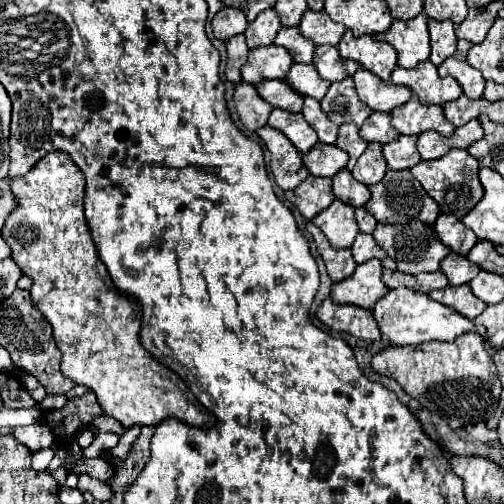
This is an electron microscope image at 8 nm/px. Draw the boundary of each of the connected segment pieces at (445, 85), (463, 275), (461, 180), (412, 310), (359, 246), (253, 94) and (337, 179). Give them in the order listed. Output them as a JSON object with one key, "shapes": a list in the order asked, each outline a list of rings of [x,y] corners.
{"shapes":[[[[423,61],[413,69],[395,67],[391,81],[395,85],[407,85],[423,105],[445,105],[463,93],[453,77],[439,77],[431,61]]],[[[449,253],[443,261],[441,261],[441,271],[447,275],[449,285],[457,287],[463,283],[469,283],[481,269],[471,263],[467,257],[457,255],[457,253]]],[[[453,149],[435,161],[421,161],[411,169],[411,173],[423,185],[423,189],[439,203],[441,213],[461,219],[483,199],[483,185],[479,183],[479,163],[463,149]]],[[[391,289],[373,309],[379,331],[393,345],[419,345],[425,341],[453,341],[465,331],[475,331],[485,341],[485,327],[475,325],[471,319],[463,317],[455,309],[449,309],[437,301],[431,301],[423,293],[413,293],[411,289]]],[[[359,233],[359,235],[357,235],[351,251],[353,251],[353,257],[355,257],[357,263],[363,263],[363,261],[367,261],[367,259],[377,257],[385,269],[395,269],[395,261],[393,261],[393,259],[377,245],[377,241],[375,241],[371,235],[367,235],[367,233]]],[[[239,83],[235,87],[233,101],[235,101],[241,123],[249,131],[255,131],[255,129],[267,125],[267,117],[273,111],[273,107],[265,99],[261,99],[261,95],[257,93],[257,89],[253,85]]],[[[341,169],[333,175],[333,195],[343,203],[349,203],[351,207],[363,207],[371,197],[367,185],[353,179],[347,169]]]]}

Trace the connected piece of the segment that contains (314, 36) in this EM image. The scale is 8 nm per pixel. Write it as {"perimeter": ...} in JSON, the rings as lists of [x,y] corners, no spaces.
{"perimeter":[[[307,9],[301,17],[299,31],[303,33],[303,37],[311,39],[315,45],[333,45],[333,47],[337,47],[343,33],[345,33],[345,27],[341,23],[331,21],[325,11]]]}

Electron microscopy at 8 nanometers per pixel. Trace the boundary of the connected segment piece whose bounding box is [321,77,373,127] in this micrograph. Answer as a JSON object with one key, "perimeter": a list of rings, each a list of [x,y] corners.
{"perimeter":[[[351,77],[331,83],[331,89],[321,99],[321,105],[323,105],[323,111],[329,115],[329,119],[337,125],[355,123],[357,127],[361,127],[365,119],[373,113],[365,103],[359,101]]]}

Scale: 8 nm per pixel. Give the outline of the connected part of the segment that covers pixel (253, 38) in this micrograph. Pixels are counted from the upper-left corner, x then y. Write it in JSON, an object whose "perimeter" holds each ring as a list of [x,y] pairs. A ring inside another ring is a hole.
{"perimeter":[[[275,9],[259,13],[257,19],[253,23],[249,23],[245,29],[245,39],[247,39],[249,49],[261,47],[261,45],[271,45],[275,41],[279,27],[281,27],[281,23],[279,23]]]}

